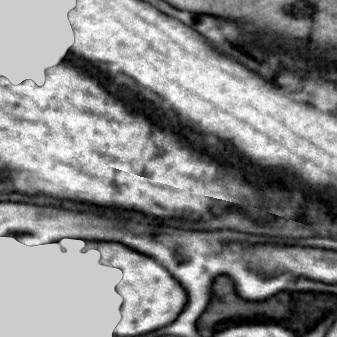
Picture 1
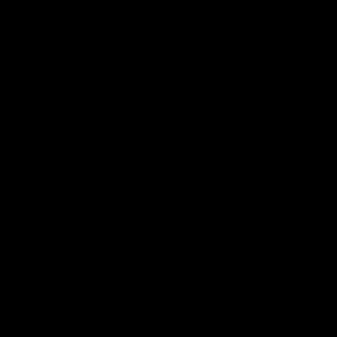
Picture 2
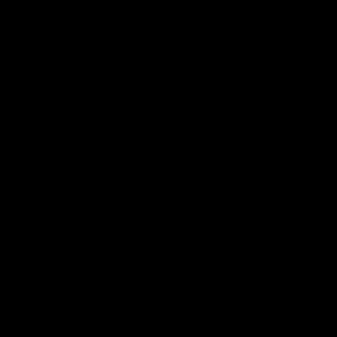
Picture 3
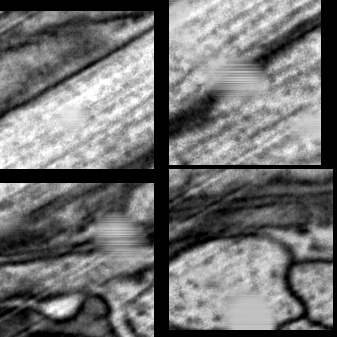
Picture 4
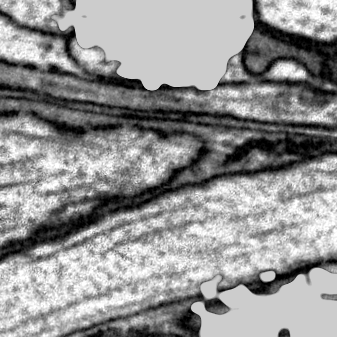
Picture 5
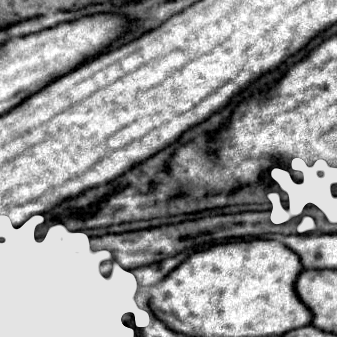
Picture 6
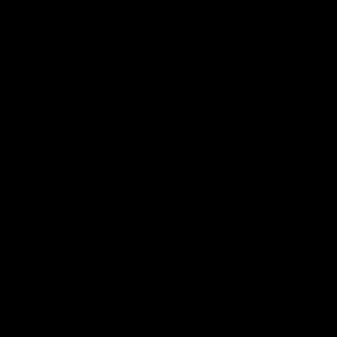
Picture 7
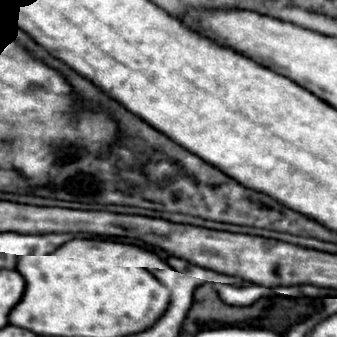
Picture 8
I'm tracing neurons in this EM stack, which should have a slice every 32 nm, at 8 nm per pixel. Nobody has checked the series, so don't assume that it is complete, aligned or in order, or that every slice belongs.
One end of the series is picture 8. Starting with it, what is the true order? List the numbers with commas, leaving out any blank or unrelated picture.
8, 6, 5, 4, 1

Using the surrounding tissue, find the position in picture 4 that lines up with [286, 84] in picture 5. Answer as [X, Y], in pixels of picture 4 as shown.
[61, 294]

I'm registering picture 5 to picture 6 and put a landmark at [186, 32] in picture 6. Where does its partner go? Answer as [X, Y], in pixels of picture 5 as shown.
[117, 296]

